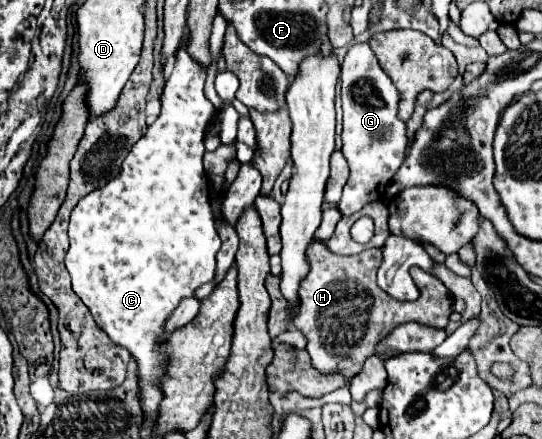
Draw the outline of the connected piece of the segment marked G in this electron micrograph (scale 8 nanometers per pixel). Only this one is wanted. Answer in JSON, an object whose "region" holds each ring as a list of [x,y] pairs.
{"region":[[[369,44],[349,48],[341,66],[341,98],[343,98],[343,156],[349,162],[351,176],[343,188],[339,210],[343,216],[359,212],[365,204],[379,200],[385,186],[399,170],[407,150],[407,126],[397,118],[399,92],[381,70]]]}

